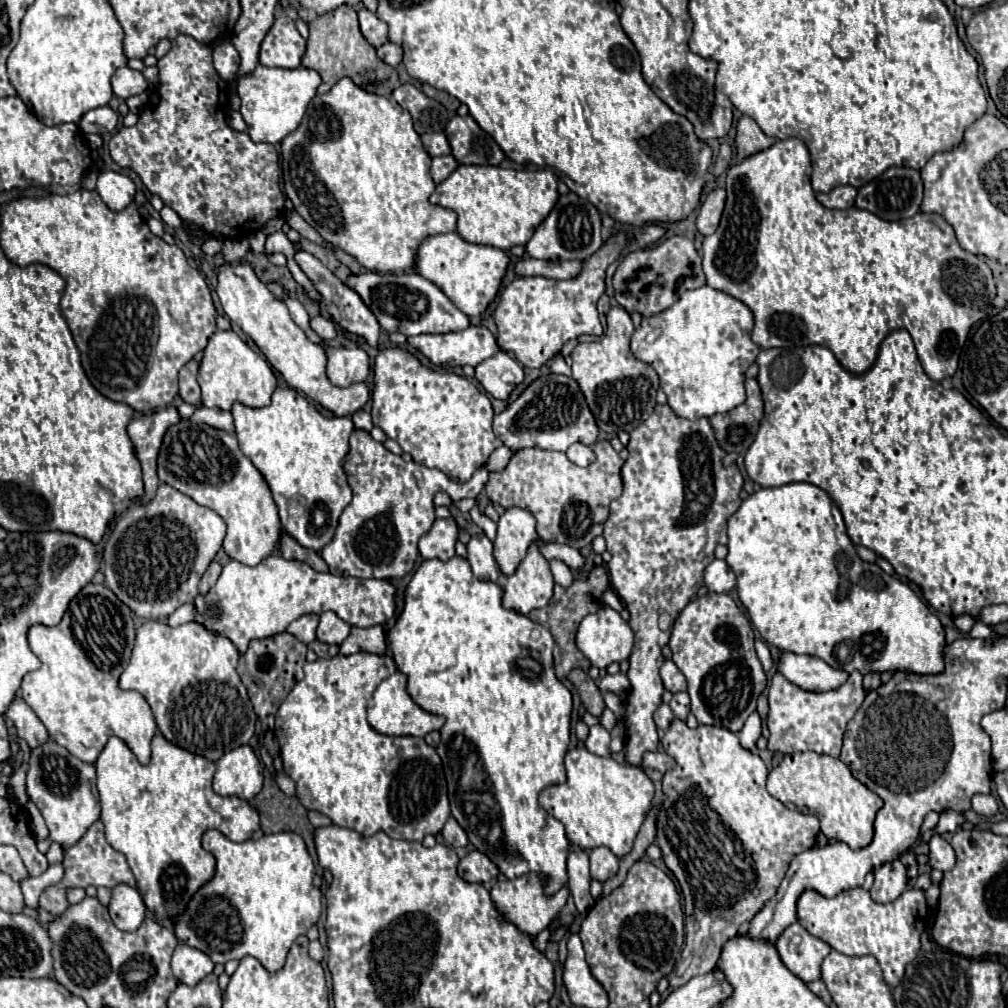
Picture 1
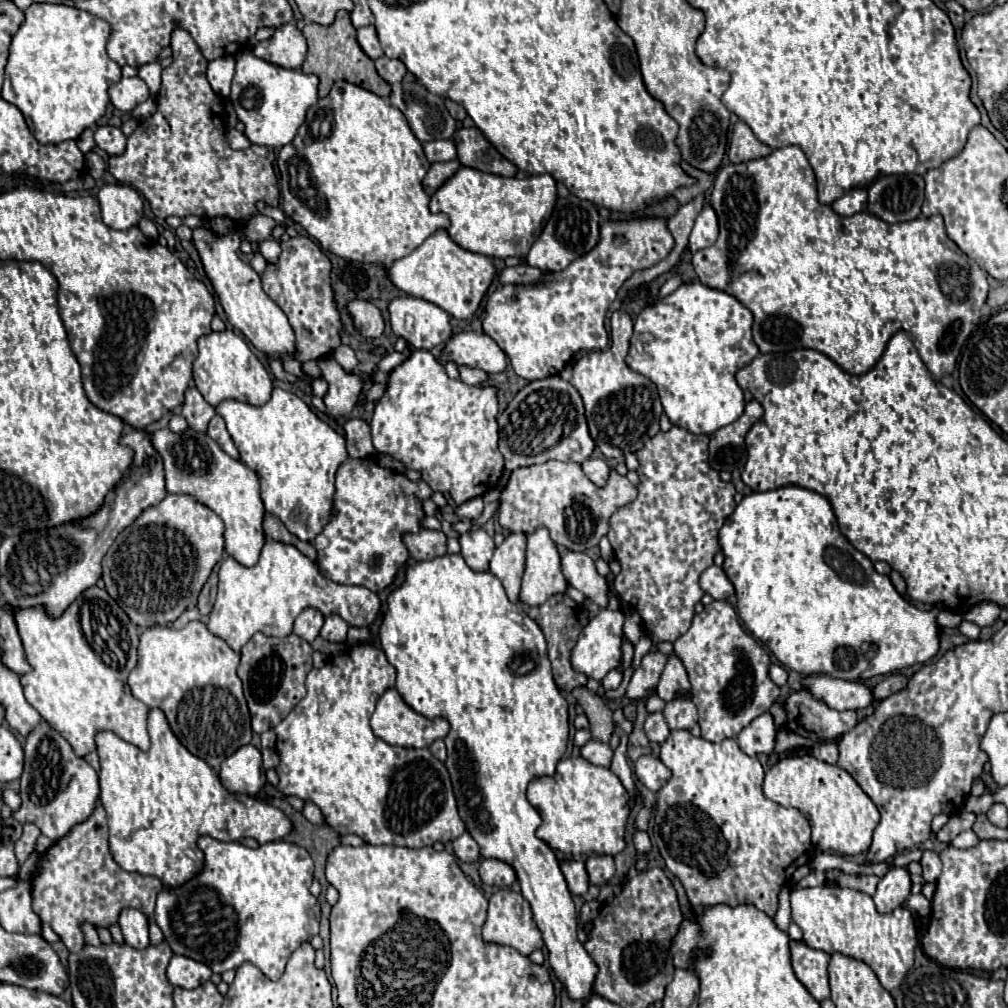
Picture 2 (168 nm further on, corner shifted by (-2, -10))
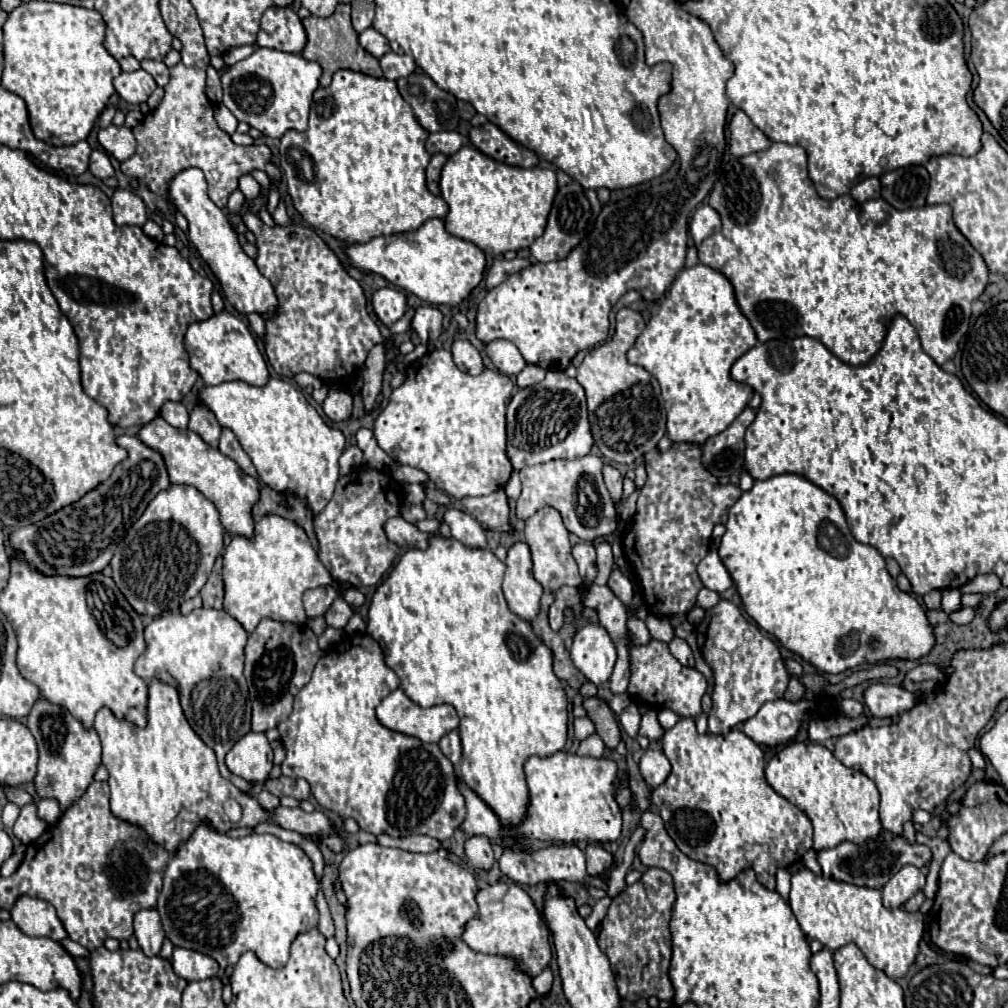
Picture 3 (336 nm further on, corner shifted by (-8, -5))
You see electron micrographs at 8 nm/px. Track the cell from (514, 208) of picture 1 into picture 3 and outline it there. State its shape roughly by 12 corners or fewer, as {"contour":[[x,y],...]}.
{"contour":[[464,145],[440,191],[446,231],[484,253],[544,233],[554,169]]}

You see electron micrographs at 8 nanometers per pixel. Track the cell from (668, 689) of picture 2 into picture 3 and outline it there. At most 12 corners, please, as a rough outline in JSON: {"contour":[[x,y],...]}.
{"contour":[[674,637],[672,653],[682,665],[694,667],[692,649],[684,639]]}

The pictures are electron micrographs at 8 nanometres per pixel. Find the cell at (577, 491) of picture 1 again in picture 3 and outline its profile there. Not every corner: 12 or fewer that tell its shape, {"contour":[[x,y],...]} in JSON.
{"contour":[[598,455],[520,471],[516,517],[550,505],[592,543],[614,533],[616,505]]}

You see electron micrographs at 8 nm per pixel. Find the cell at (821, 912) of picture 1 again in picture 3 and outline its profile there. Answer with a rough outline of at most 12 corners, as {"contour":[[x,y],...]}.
{"contour":[[796,871],[788,903],[808,939],[856,943],[890,979],[906,975],[920,911],[878,889]]}

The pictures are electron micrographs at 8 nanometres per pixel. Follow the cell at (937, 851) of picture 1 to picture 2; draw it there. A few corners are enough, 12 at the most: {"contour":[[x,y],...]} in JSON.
{"contour":[[924,850],[920,860],[926,882],[936,882],[942,860],[934,850]]}

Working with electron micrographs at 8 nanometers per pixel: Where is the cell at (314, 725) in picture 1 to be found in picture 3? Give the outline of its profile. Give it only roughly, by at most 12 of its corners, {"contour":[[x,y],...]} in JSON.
{"contour":[[380,645],[328,649],[278,725],[282,773],[360,829],[450,839],[436,743],[390,731]]}

